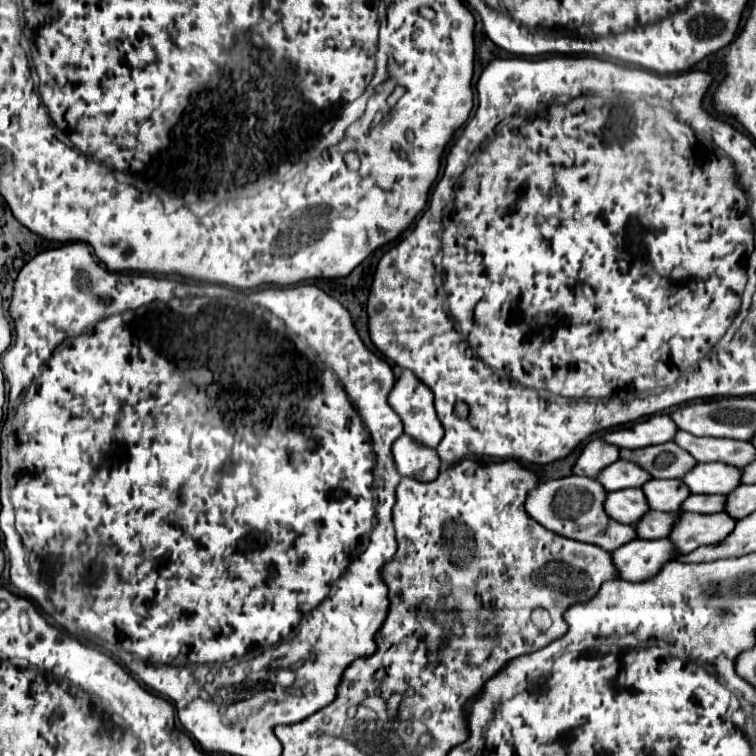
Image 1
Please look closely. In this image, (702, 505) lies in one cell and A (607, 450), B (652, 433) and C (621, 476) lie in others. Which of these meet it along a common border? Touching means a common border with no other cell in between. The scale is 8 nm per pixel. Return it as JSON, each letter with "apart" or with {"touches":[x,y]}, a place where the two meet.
{"A":"apart","B":"apart","C":"apart"}

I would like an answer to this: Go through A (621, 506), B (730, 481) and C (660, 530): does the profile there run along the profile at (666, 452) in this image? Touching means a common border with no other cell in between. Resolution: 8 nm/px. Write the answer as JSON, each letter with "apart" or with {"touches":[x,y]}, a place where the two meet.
{"A":"apart","B":{"touches":[688,470]},"C":"apart"}

